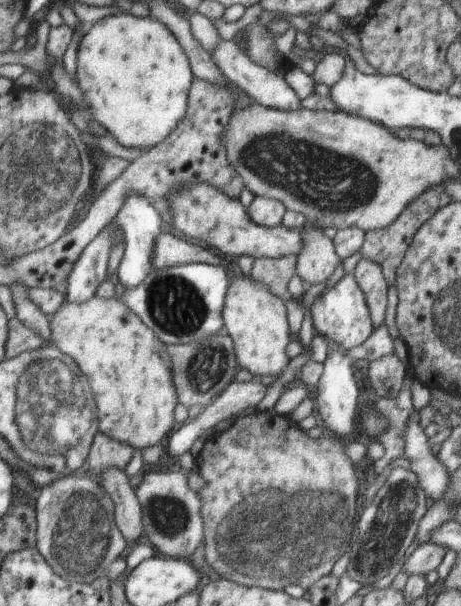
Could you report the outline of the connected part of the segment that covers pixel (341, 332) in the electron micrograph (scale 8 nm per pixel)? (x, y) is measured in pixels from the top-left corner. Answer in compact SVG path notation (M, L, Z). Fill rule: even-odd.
M344 274L332 289L324 290L312 301L311 318L316 335L324 335L344 349L361 345L373 334L372 316L365 302L364 291L352 274Z

